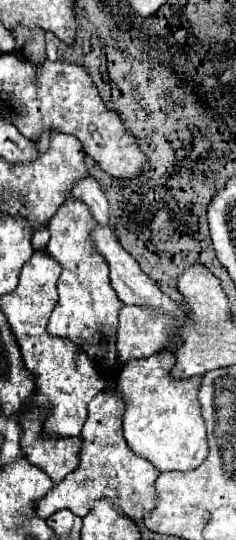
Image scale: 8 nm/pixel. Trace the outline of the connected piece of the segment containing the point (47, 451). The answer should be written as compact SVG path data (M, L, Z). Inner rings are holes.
M28 412L20 424L24 424L24 436L20 436L20 448L24 456L30 464L42 468L54 484L60 484L60 480L78 468L82 448L80 436L44 436L40 432L40 420L36 420L36 412Z

